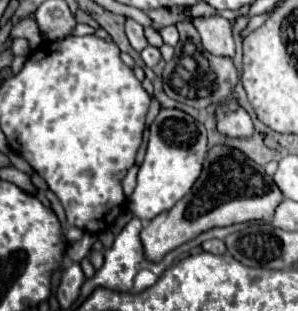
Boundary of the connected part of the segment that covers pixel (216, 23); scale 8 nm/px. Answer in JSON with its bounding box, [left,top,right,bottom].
[194,16,234,58]

